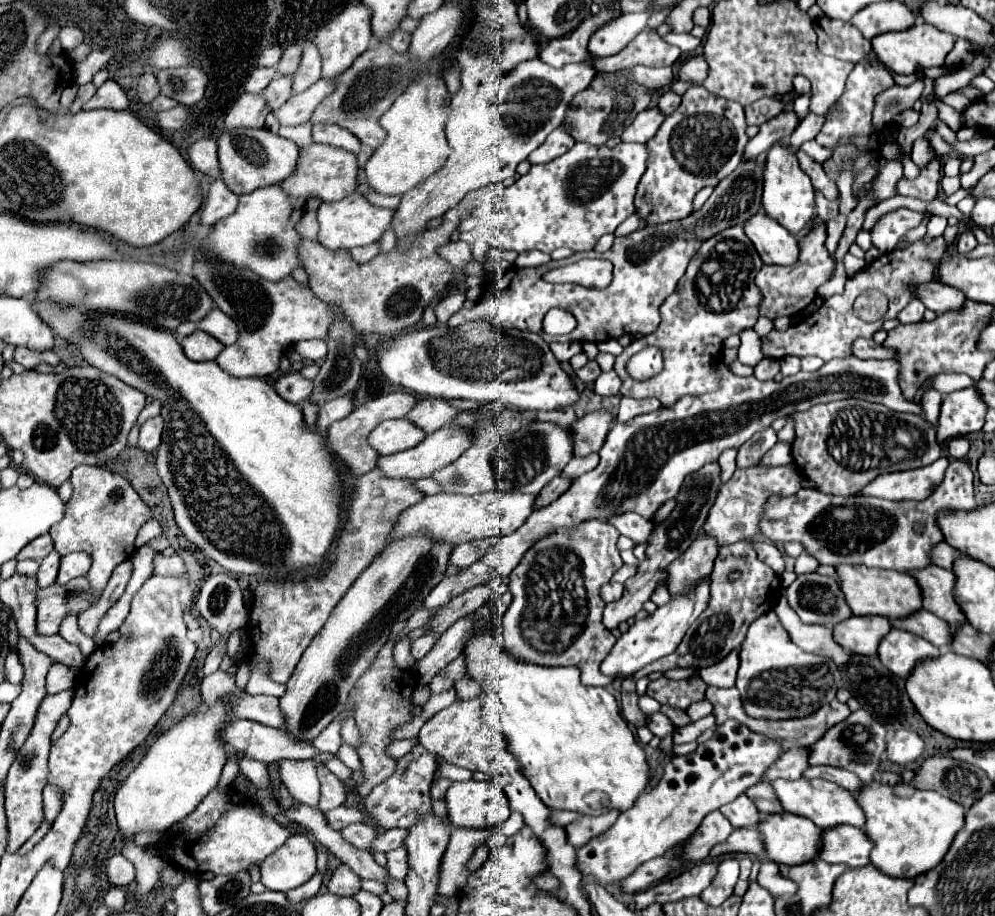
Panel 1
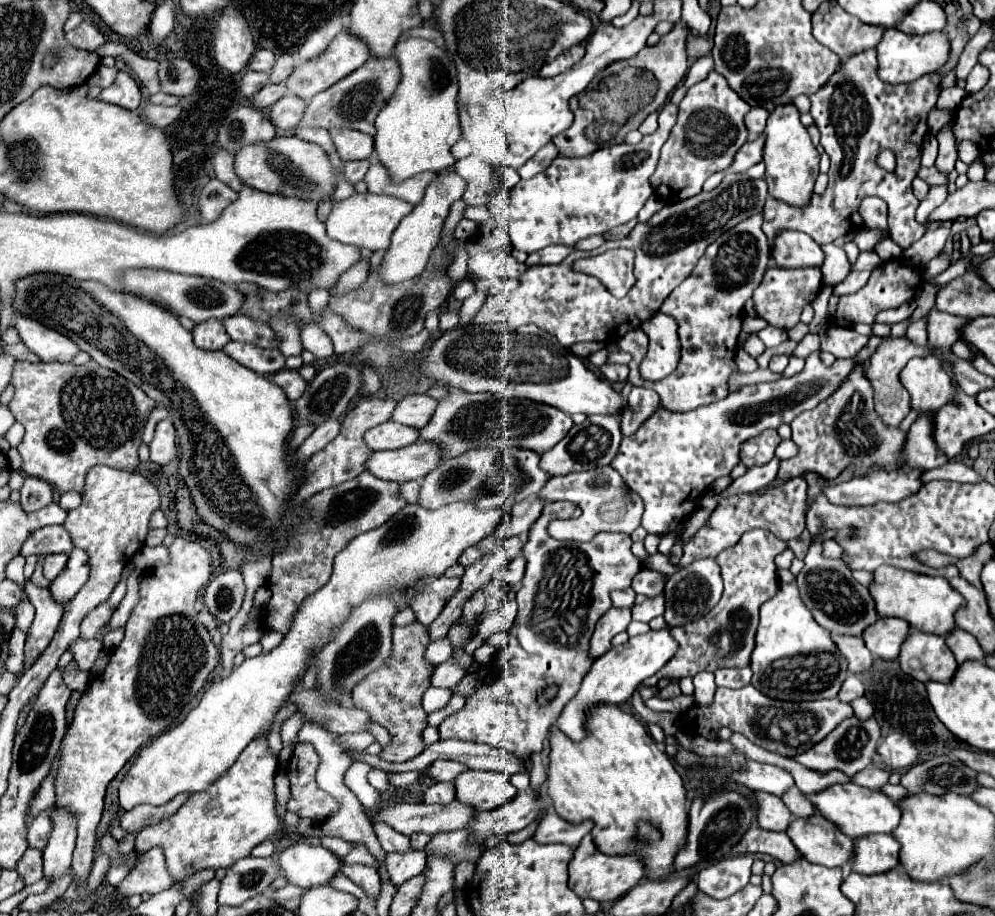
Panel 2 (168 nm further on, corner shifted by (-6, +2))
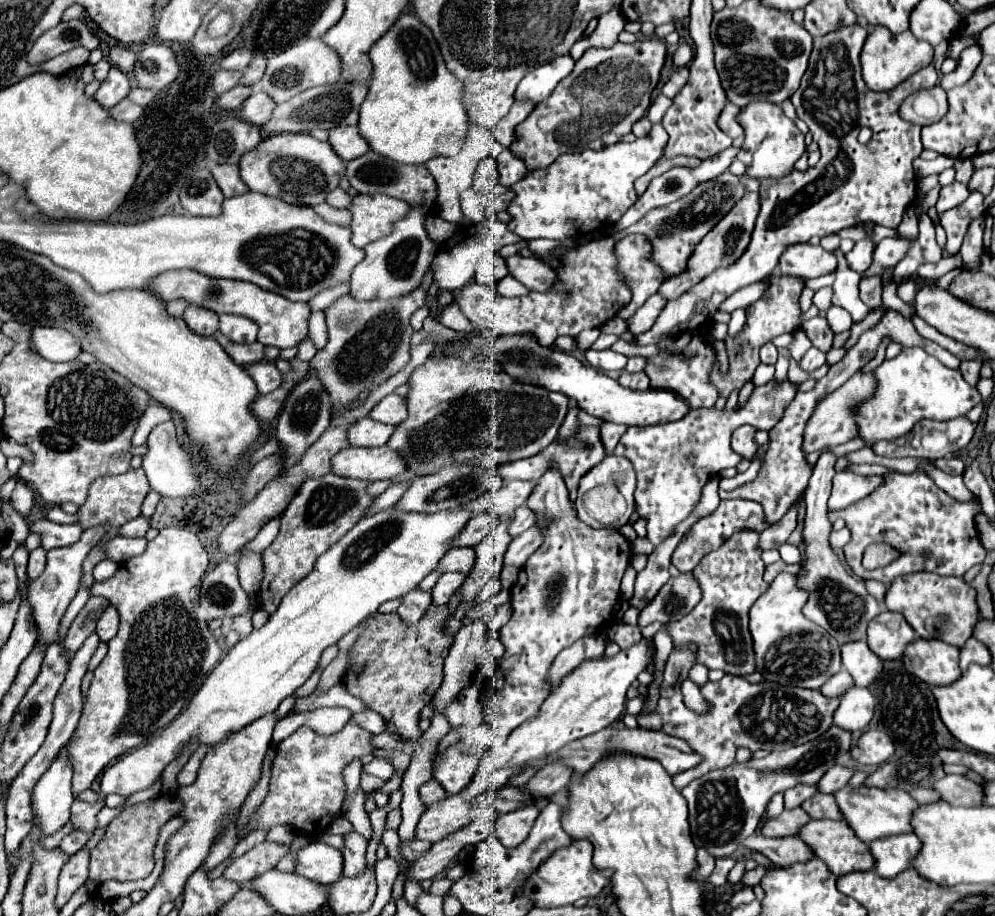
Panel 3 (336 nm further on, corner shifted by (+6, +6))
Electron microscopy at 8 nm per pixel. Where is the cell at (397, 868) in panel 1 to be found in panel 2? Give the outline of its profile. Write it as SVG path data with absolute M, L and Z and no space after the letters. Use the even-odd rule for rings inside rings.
M411 849L411 851L393 851L387 855L387 871L395 887L423 873L423 869L425 869L425 851Z

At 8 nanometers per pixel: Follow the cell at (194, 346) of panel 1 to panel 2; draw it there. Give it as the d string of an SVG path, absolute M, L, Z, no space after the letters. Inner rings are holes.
M209 319L205 323L197 323L193 329L193 341L199 349L207 351L219 351L223 349L231 339L227 331L223 329L223 323L219 319Z

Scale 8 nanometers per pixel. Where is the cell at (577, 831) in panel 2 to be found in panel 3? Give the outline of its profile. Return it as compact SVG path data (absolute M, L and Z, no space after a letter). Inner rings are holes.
M521 807L517 811L505 813L497 819L493 835L505 847L515 847L529 835L537 815L539 815L539 807Z

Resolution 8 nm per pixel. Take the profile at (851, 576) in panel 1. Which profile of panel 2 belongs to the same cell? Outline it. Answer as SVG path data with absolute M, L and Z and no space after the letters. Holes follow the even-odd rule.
M879 567L873 571L873 581L869 583L871 597L875 599L875 609L879 617L899 617L907 619L911 627L945 637L953 627L953 615L959 607L963 607L963 597L947 583L943 577L931 577L931 575L919 575L913 571L903 571L895 567Z

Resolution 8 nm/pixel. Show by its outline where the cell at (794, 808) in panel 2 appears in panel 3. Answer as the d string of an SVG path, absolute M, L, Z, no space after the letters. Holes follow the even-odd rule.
M817 793L811 799L805 801L803 809L811 815L811 819L843 819L843 813L839 811L839 805L835 803L833 793L831 795L823 795Z

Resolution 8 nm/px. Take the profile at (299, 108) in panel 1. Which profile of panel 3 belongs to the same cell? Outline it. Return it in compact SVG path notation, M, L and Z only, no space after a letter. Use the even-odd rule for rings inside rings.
M257 89L243 101L243 107L239 109L239 119L261 127L265 121L269 121L273 109L275 109L275 101L267 97L267 93Z

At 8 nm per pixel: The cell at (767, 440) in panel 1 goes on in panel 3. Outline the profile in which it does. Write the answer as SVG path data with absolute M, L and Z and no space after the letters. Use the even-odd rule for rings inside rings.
M739 427L733 431L733 437L731 437L731 447L735 453L743 455L745 459L753 459L753 455L757 453L757 445L755 445L755 427Z

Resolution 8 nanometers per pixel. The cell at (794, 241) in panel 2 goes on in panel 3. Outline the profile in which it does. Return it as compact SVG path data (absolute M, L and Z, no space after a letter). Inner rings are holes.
M797 243L787 247L779 259L781 275L791 275L799 279L813 279L821 275L835 273L837 257L825 251L821 245Z

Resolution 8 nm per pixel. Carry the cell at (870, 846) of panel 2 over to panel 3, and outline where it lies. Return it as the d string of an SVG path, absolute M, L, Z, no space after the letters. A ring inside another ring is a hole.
M913 833L885 837L875 843L869 843L875 857L875 873L881 877L895 877L899 871L911 867L913 859L919 853L921 839Z

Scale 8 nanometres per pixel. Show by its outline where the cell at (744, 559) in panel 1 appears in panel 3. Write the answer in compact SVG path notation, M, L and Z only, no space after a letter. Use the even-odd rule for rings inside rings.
M739 531L717 551L707 553L695 567L693 577L703 591L703 599L695 609L677 623L671 623L675 645L695 641L699 645L697 663L709 669L721 669L731 675L749 675L755 671L755 651L749 633L749 609L767 591L763 581L765 565L761 561L759 535L755 531Z

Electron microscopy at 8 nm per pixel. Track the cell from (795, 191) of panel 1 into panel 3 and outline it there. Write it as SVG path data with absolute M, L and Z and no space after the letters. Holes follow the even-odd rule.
M749 103L745 109L739 111L737 119L739 119L739 125L745 129L745 141L741 145L741 153L737 159L741 163L747 163L749 177L779 179L793 169L795 161L807 149L805 141L803 141L803 133L775 103Z

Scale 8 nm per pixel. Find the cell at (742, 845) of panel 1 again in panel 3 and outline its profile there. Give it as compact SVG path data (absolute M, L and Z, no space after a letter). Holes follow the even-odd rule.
M755 833L749 839L745 839L743 845L763 853L777 867L789 867L791 863L805 863L807 859L813 859L813 851L799 837L767 839L761 833Z

